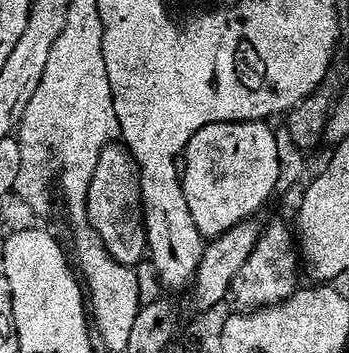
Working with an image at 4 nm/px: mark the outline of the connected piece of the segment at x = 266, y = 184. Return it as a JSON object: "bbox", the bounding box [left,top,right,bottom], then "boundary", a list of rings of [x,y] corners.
{"bbox":[181,121,279,241],"boundary":[[[256,121],[254,123],[211,123],[208,127],[202,127],[189,141],[185,158],[181,163],[181,178],[183,181],[183,192],[185,201],[189,201],[189,213],[193,213],[193,221],[197,229],[202,233],[204,240],[210,241],[219,235],[224,235],[229,229],[237,225],[246,223],[256,218],[255,214],[266,205],[271,199],[271,194],[276,194],[279,185],[279,158],[277,157],[277,141],[275,140],[275,131],[272,130],[266,122]]]}

